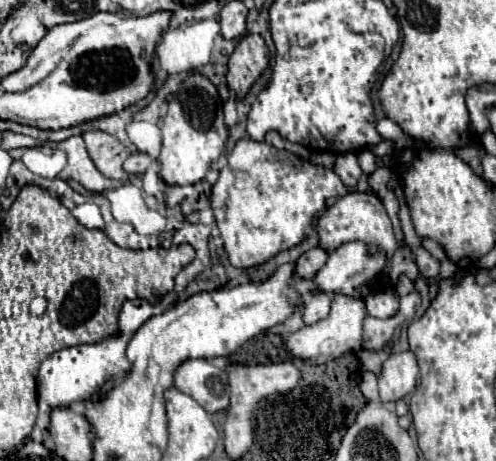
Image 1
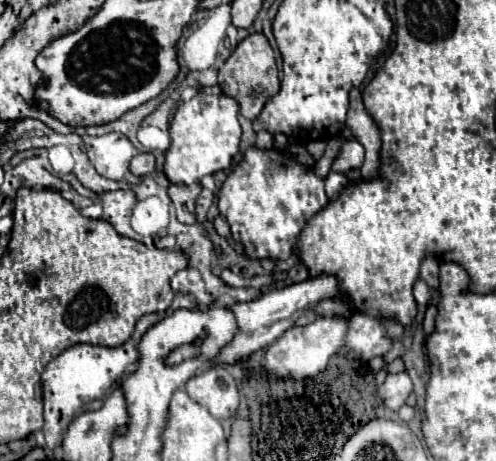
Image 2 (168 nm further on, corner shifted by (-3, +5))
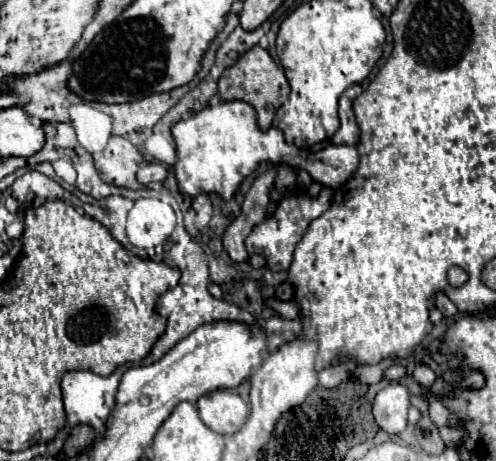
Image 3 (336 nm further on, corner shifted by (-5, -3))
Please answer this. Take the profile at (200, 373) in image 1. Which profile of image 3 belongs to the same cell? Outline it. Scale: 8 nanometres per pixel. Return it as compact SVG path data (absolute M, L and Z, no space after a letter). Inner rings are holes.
M214 390L196 402L198 414L218 434L234 434L248 418L248 404L232 390Z

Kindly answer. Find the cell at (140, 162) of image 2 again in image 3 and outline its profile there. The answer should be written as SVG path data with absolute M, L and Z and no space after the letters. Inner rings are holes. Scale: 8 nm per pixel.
M142 162L136 178L138 178L138 182L144 184L144 186L150 184L150 182L164 182L164 178L166 178L166 168L164 168L162 164L158 164L158 162Z

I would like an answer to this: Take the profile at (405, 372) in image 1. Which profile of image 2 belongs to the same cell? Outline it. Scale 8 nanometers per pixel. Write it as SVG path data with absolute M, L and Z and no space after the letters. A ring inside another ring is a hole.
M408 372L388 374L384 384L378 386L378 396L382 398L384 406L394 412L398 412L400 406L404 406L410 392L412 392L412 380L410 380Z

